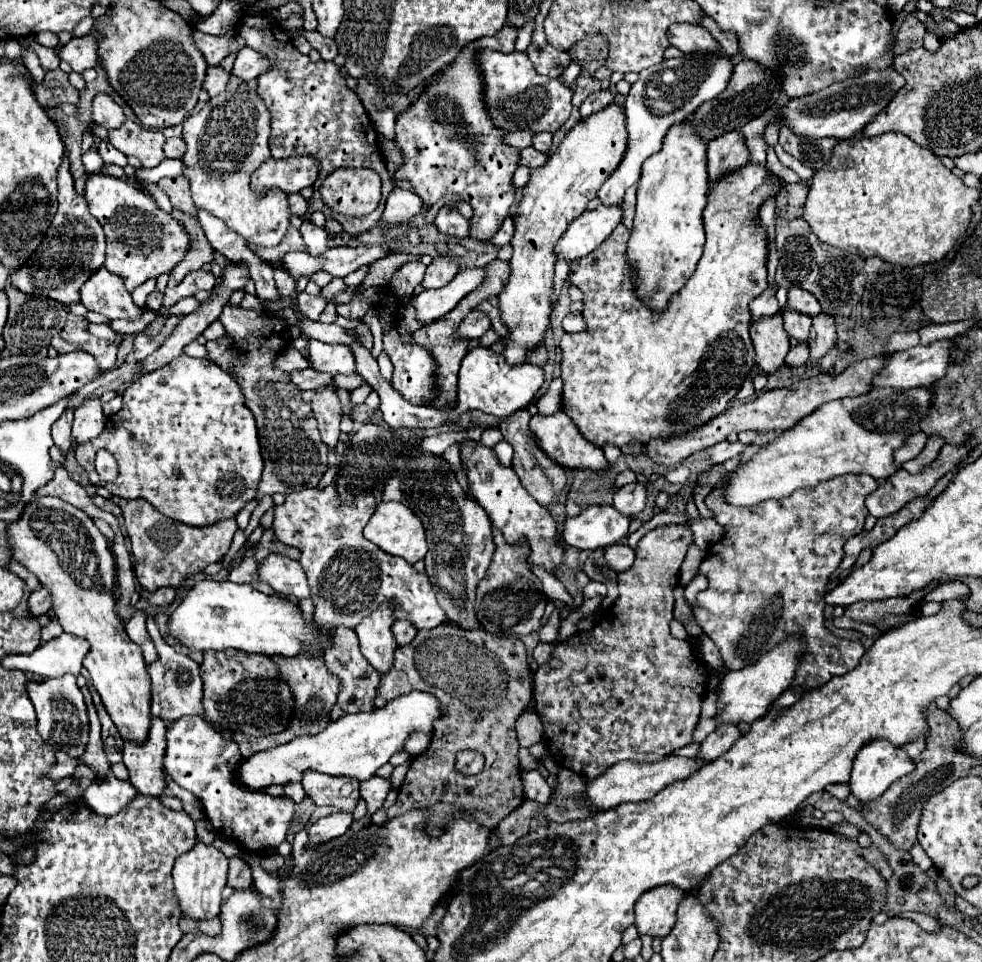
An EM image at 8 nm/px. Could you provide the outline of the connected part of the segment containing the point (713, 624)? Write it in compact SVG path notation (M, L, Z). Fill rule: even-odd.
M846 474L842 478L821 482L816 488L797 489L788 498L764 500L756 506L746 508L738 508L724 502L718 488L714 488L706 496L706 506L714 510L716 522L726 528L726 536L708 548L706 558L698 568L698 572L708 578L708 588L696 596L692 612L702 632L720 650L722 656L720 674L754 664L762 654L770 652L774 646L796 634L800 634L806 640L806 650L792 680L792 688L794 686L802 686L804 690L818 688L830 678L850 672L860 662L864 654L864 646L860 644L860 640L856 642L854 638L838 638L826 628L822 616L824 612L822 598L826 594L826 586L832 572L842 562L844 542L850 536L860 534L864 528L864 520L868 516L864 498L878 486L880 482L876 482L868 474L850 474L850 476Z

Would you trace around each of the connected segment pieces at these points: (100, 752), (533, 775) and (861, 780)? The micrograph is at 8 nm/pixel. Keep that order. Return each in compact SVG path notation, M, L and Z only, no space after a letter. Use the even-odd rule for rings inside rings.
M82 686L82 694L84 694L86 708L88 708L88 718L90 718L90 742L86 746L82 760L84 760L84 764L88 764L94 770L96 776L106 776L110 772L110 762L106 760L106 754L104 754L104 744L100 738L100 720L96 716L96 708L92 704L88 686Z
M530 770L530 772L522 772L522 784L524 784L524 794L530 800L542 802L546 806L546 802L550 802L550 786L548 782L542 778L542 774L538 770Z
M874 740L874 742L866 742L866 746L862 750L858 750L856 760L854 760L854 768L852 768L852 778L850 778L850 786L852 786L852 794L862 800L874 800L878 796L882 796L888 786L892 782L896 782L898 778L902 778L904 774L914 770L914 760L898 746L892 746L886 740Z

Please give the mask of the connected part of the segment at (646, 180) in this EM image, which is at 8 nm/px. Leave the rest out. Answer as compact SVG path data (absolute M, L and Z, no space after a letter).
M690 120L676 122L664 138L664 148L642 166L634 228L628 240L628 262L634 266L634 278L638 280L636 294L654 310L668 304L670 294L684 286L702 256L702 210L708 198L708 182L706 142L694 134Z

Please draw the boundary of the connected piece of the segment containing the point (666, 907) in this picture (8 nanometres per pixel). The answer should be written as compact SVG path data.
M656 886L640 896L636 902L636 928L640 934L660 936L670 934L676 922L676 910L684 892L678 886Z

